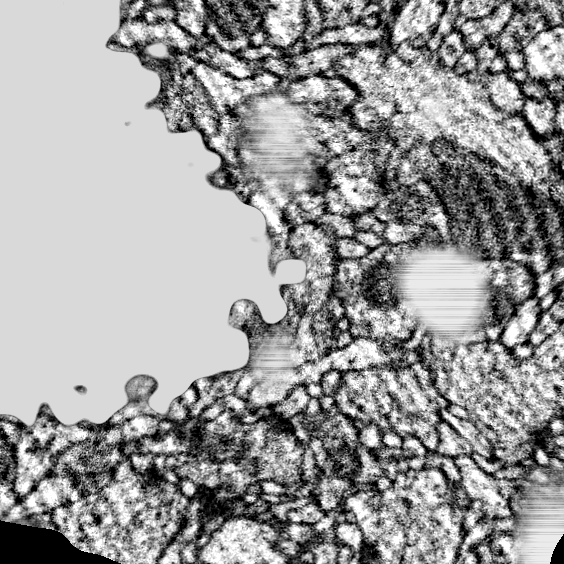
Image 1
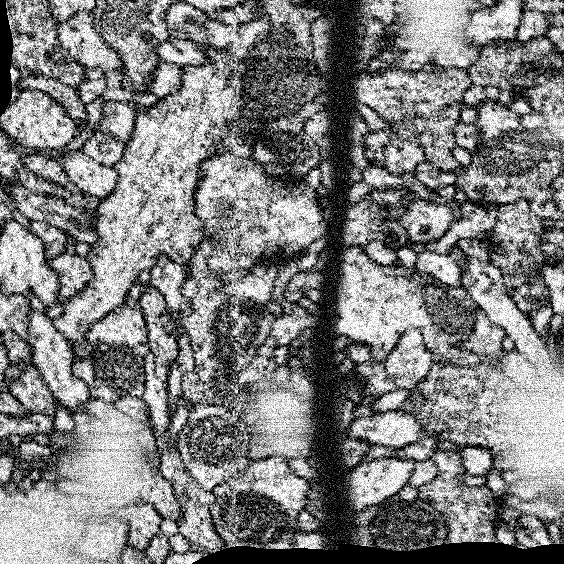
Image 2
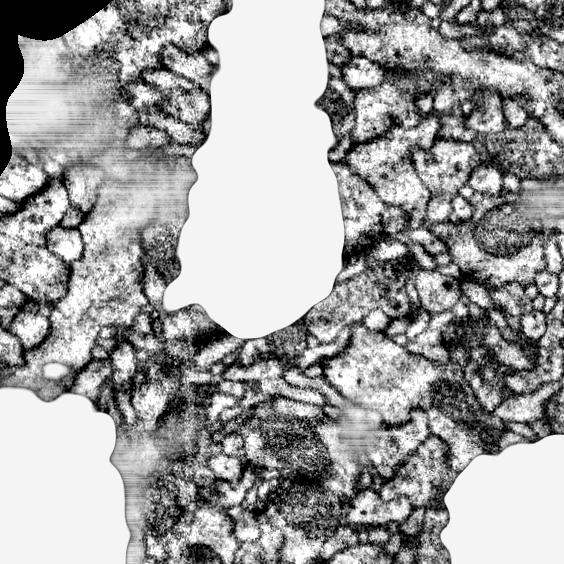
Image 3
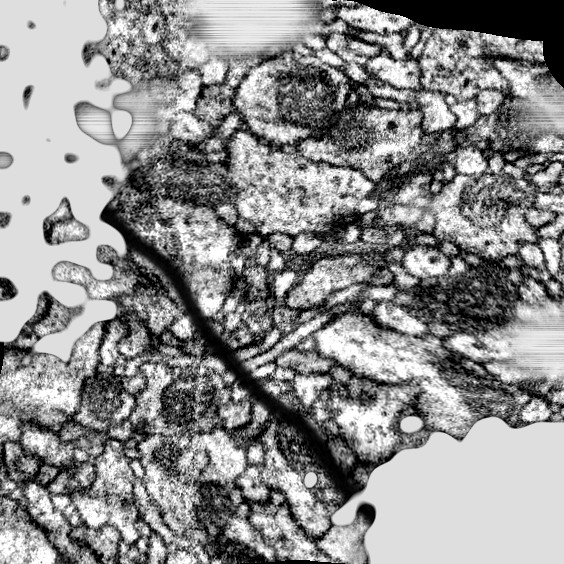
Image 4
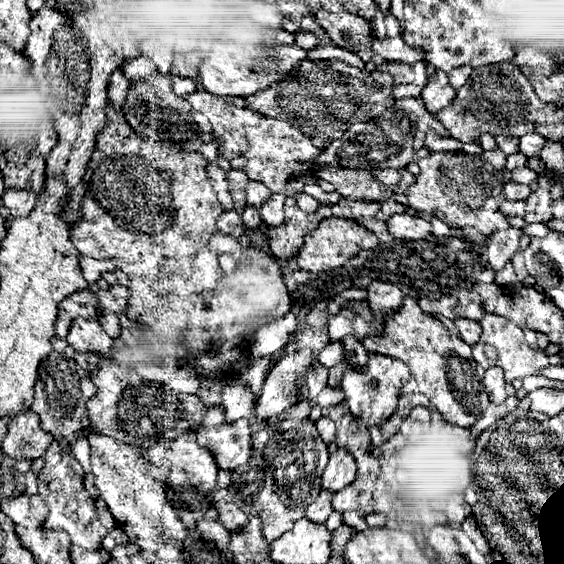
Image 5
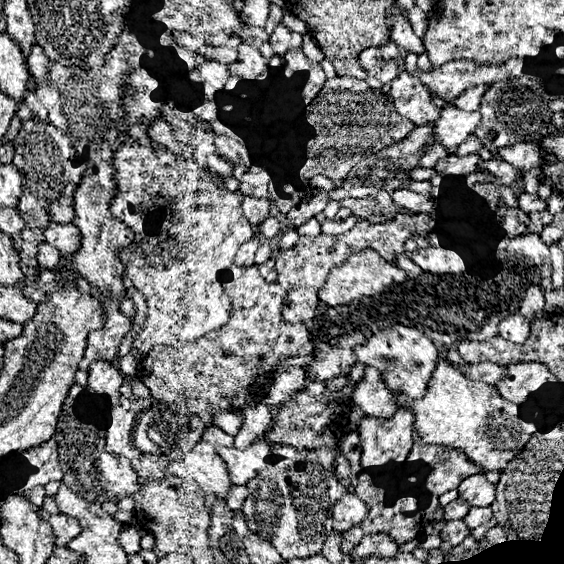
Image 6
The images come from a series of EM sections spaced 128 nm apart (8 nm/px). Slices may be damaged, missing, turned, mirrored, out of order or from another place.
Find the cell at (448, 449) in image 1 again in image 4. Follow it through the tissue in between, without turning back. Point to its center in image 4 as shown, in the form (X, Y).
(437, 118)

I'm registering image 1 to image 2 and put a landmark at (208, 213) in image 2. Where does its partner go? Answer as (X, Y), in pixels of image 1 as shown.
(372, 126)

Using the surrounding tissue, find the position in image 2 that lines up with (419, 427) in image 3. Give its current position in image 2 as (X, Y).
(419, 356)

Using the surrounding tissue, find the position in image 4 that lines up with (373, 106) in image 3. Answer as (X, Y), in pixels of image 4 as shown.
(371, 94)

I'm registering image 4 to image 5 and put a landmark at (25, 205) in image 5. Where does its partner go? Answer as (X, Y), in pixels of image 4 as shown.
(64, 211)

